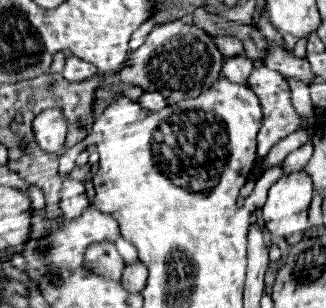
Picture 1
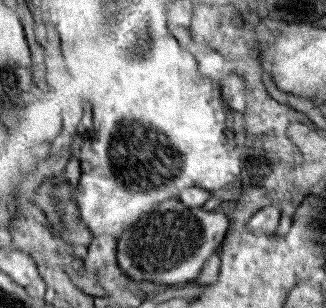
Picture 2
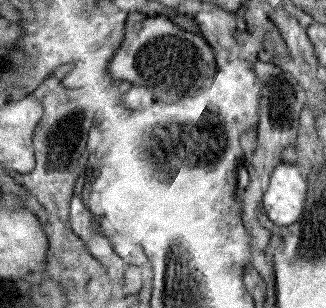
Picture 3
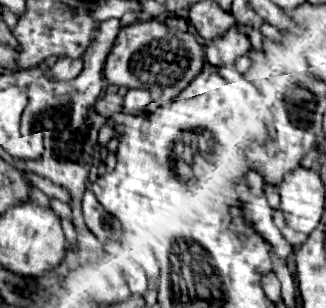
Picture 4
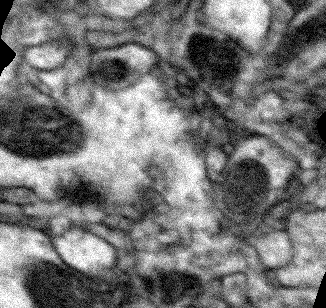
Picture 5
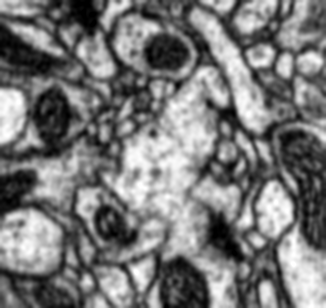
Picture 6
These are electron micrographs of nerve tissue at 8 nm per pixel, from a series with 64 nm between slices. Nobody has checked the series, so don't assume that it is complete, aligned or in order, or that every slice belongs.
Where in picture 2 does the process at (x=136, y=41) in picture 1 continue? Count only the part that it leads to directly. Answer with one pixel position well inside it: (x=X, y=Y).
(x=206, y=275)

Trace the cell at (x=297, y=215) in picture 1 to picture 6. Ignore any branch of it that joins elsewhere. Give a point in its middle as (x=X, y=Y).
(x=275, y=210)

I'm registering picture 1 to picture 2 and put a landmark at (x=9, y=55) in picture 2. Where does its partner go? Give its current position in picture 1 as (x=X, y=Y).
(x=293, y=287)

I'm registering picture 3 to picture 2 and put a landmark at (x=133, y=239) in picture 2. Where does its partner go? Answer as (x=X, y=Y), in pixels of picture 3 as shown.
(x=201, y=76)

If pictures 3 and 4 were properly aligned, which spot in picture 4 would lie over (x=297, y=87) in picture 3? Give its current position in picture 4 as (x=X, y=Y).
(x=314, y=92)

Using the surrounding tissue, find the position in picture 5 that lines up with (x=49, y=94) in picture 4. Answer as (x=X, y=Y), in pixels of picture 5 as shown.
(x=248, y=78)

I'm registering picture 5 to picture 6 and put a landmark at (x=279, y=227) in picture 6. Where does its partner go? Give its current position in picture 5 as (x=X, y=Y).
(x=65, y=246)

